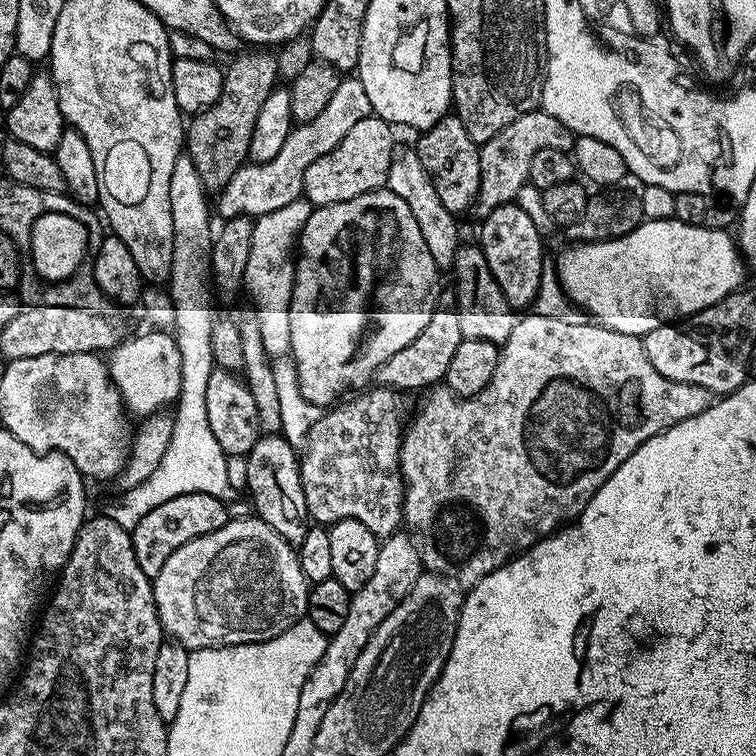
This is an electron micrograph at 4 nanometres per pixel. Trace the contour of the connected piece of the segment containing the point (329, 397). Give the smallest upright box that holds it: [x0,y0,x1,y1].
[290,190,438,406]

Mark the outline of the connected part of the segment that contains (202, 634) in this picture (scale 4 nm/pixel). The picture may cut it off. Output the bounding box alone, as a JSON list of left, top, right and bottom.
[152,514,309,650]

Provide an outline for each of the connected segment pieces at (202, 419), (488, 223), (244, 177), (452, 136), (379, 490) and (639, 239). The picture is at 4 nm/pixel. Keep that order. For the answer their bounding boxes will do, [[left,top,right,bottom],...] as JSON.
[[106,154,229,530],[478,202,544,309],[215,79,373,221],[414,114,480,214],[299,386,408,538],[556,220,746,337]]

